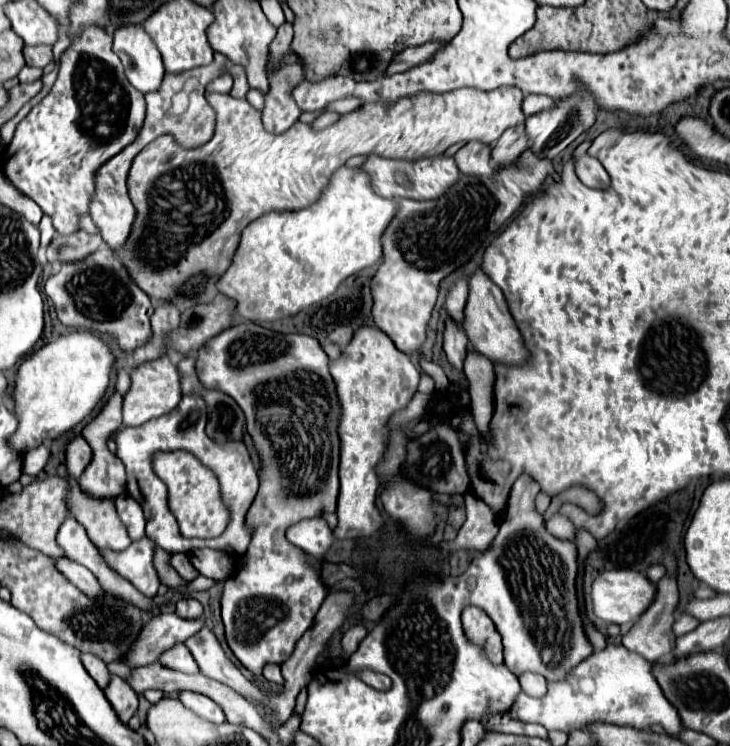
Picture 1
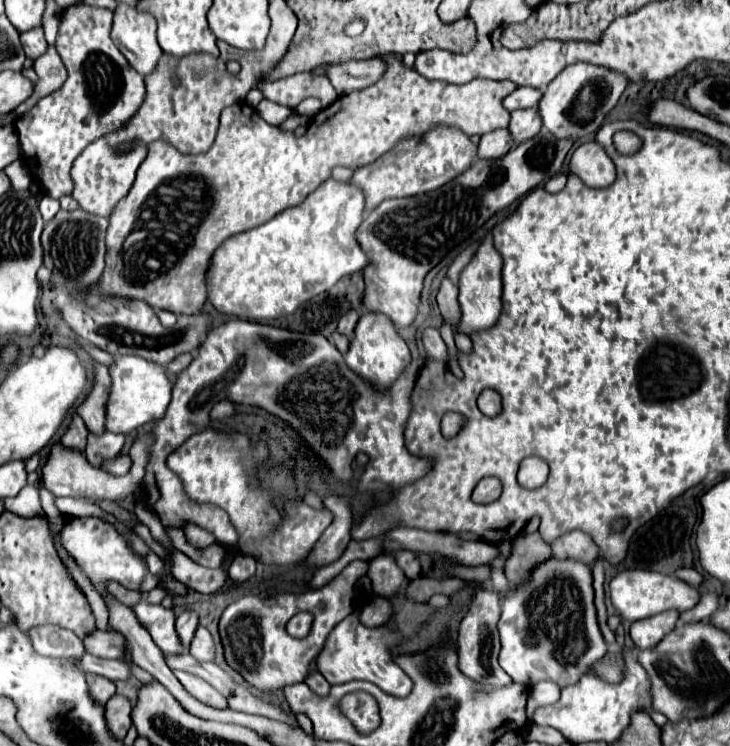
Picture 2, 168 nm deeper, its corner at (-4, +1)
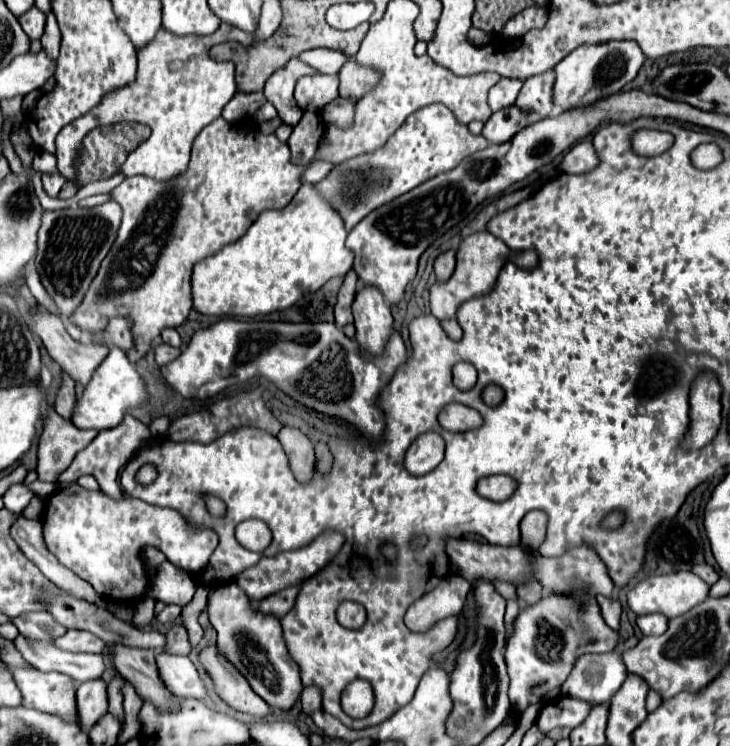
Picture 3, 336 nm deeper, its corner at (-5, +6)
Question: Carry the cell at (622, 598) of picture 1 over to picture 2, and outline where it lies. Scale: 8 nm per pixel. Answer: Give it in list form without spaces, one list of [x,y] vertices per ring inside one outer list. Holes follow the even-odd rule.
[[[634,569],[634,571],[622,571],[610,581],[610,599],[612,599],[612,605],[616,607],[616,613],[622,619],[640,621],[640,619],[658,615],[668,609],[676,609],[678,613],[684,613],[700,601],[700,593],[698,593],[698,589],[690,587],[688,583],[684,583],[678,577],[660,575],[656,571]]]

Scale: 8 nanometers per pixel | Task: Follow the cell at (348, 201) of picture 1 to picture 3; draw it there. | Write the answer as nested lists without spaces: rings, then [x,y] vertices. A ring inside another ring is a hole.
[[[303,184],[281,210],[265,210],[239,242],[199,260],[193,268],[193,306],[208,316],[257,316],[293,306],[303,292],[317,292],[327,280],[345,276],[355,254],[345,246],[347,230],[339,212],[319,194],[315,184]]]

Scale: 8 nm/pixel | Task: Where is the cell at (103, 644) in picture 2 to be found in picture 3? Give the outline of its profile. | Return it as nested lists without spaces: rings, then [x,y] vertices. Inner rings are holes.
[[[69,630],[65,636],[55,640],[55,646],[69,652],[93,652],[93,654],[101,654],[105,650],[105,642],[87,630]]]

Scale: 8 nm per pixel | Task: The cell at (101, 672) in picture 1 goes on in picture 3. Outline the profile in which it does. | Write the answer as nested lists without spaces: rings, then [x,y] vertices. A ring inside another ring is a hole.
[[[101,678],[79,684],[77,710],[83,730],[91,730],[91,726],[103,716],[103,712],[107,712],[107,684]]]

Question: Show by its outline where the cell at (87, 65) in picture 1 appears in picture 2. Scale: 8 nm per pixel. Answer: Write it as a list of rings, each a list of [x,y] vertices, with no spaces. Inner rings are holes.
[[[86,3],[70,5],[60,15],[56,49],[68,69],[64,85],[40,99],[28,113],[16,119],[14,127],[22,145],[22,159],[30,173],[54,199],[70,193],[70,165],[96,137],[120,129],[142,105],[146,89],[120,49],[110,39],[112,11]]]

